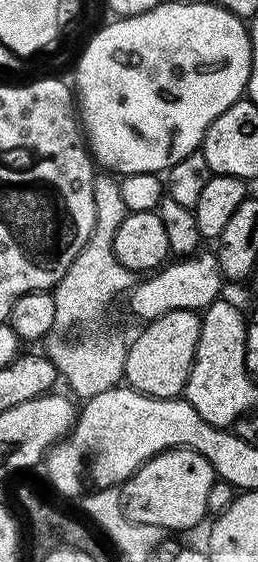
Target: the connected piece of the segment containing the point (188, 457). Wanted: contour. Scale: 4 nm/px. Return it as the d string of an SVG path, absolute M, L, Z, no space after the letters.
M188 447L161 451L120 484L122 511L132 523L161 526L167 533L181 531L207 515L207 497L214 482L213 467L199 452Z

